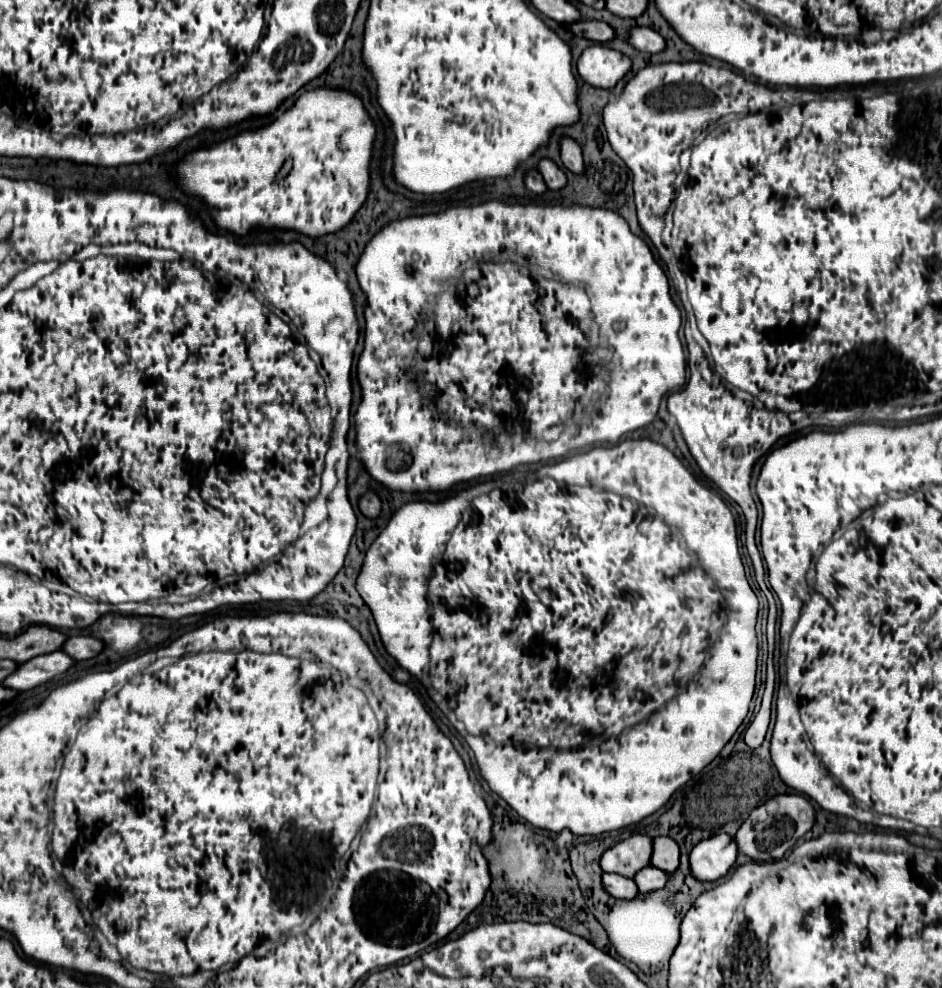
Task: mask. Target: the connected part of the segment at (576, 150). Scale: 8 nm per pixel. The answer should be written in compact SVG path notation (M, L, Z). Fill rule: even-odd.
M564 138L560 142L560 154L564 166L574 172L574 174L584 174L584 160L582 160L582 150L572 138Z

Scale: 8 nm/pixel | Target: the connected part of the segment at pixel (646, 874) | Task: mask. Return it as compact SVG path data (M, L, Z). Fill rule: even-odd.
M646 866L644 870L640 870L634 876L634 882L638 884L640 892L652 892L652 890L660 890L664 888L664 884L670 880L670 874L656 868L656 866Z

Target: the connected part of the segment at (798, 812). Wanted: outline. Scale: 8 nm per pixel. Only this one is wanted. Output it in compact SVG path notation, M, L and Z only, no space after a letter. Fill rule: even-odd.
M780 794L778 798L772 798L772 802L768 800L756 810L752 810L752 814L746 818L734 840L738 844L738 850L750 856L752 860L762 860L762 862L780 860L814 826L814 820L816 820L816 810L812 800L808 800L802 794Z

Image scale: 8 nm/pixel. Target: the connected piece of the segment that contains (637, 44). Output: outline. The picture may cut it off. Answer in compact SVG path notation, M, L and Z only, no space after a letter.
M644 26L632 28L630 44L640 52L650 52L650 54L658 54L666 48L666 40L656 30L644 28Z

